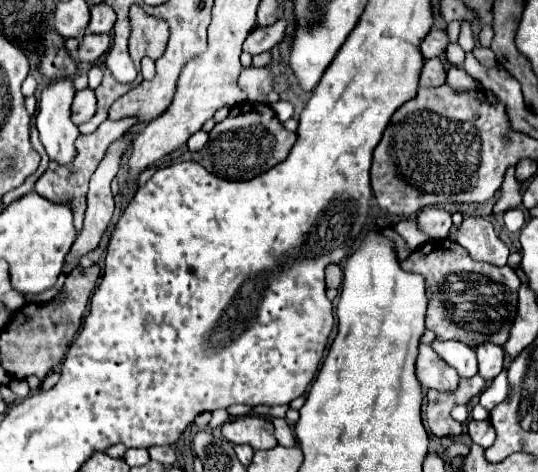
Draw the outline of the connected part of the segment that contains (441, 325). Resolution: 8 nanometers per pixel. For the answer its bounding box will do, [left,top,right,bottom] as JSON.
[401,238,521,348]

